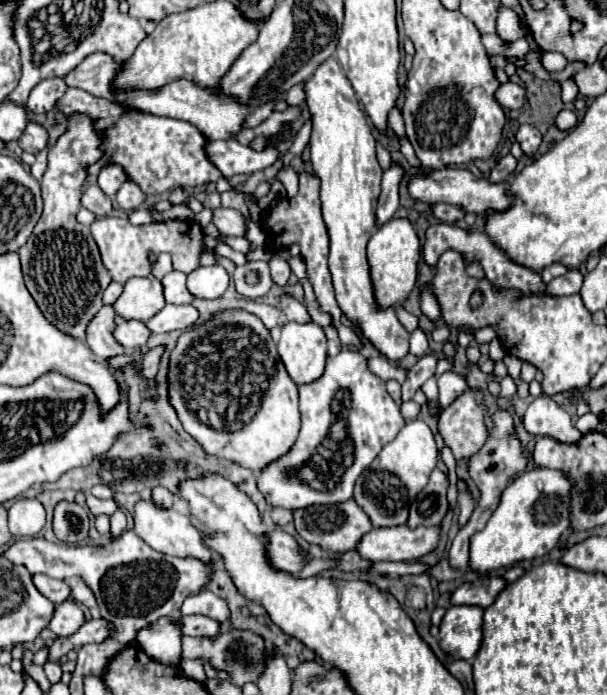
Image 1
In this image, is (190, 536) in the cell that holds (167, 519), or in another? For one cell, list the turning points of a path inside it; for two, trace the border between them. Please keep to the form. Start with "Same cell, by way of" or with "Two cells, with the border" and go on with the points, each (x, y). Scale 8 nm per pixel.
Same cell, by way of (174, 531)

